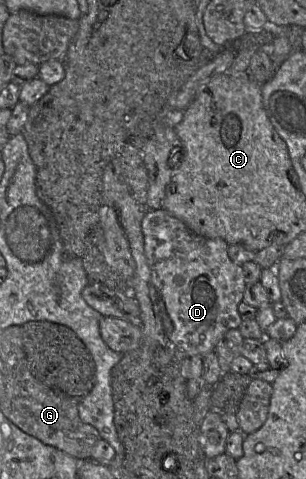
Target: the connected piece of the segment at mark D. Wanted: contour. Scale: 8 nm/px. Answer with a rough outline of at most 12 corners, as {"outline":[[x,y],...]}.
{"outline":[[163,208],[142,220],[169,342],[214,352],[247,284],[227,242]]}

